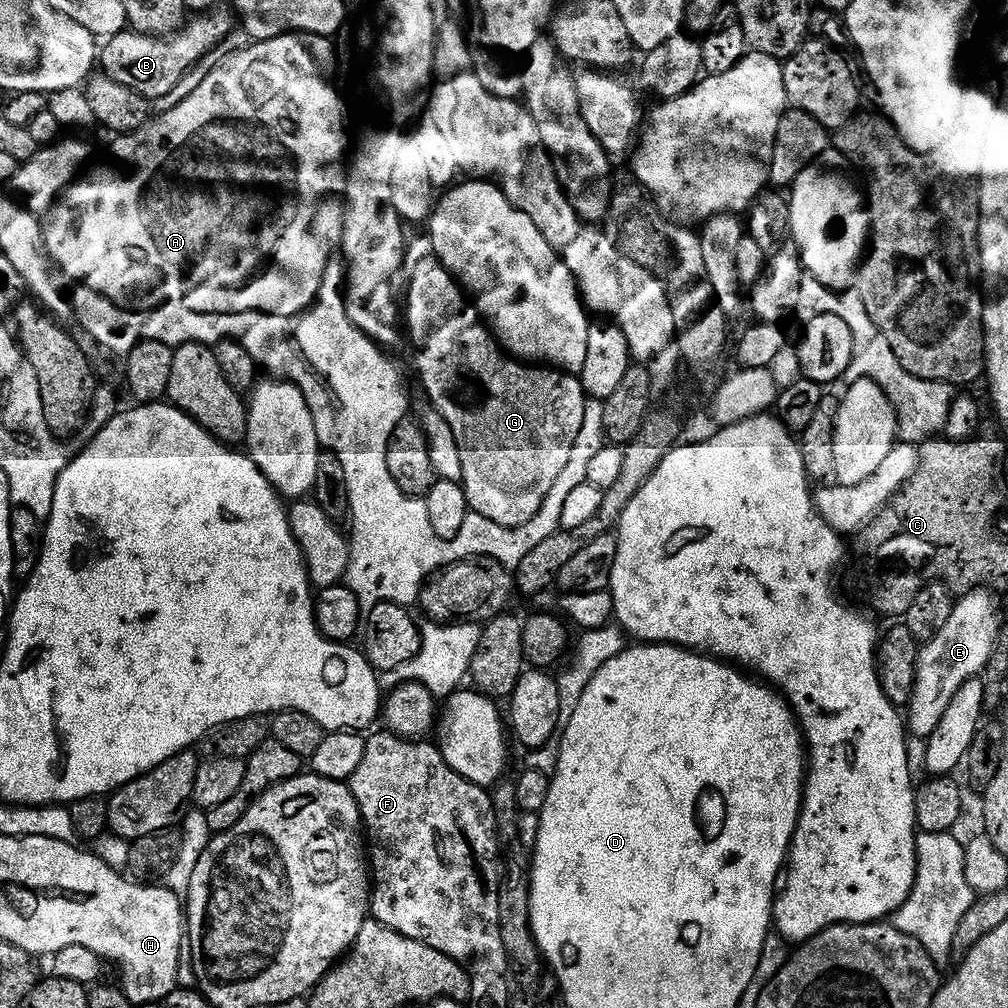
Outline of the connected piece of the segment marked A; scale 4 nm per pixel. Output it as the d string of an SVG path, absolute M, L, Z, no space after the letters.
M289 34L287 36L279 36L278 38L270 38L259 42L249 43L249 48L244 48L241 52L236 52L233 56L228 56L184 101L173 103L168 113L157 116L151 122L144 125L136 132L121 135L112 144L112 156L116 161L113 162L112 168L104 168L101 172L93 174L89 180L80 178L75 181L61 195L60 199L52 205L47 213L46 219L42 224L42 235L44 237L44 250L48 254L49 261L57 269L60 268L72 280L77 280L80 284L85 284L92 292L97 292L100 296L105 296L112 304L121 304L124 308L129 308L132 314L148 313L153 310L163 309L165 306L171 306L173 309L183 309L185 312L193 312L196 316L211 318L213 316L242 316L245 314L263 314L265 316L282 316L285 318L295 318L304 312L316 301L316 295L320 292L320 283L324 277L324 271L328 265L328 261L333 259L334 249L337 247L338 241L342 235L342 204L338 199L338 181L342 176L341 161L346 156L346 133L342 123L342 96L334 85L328 81L328 76L324 73L324 68L320 65L320 60L316 57L316 52L308 44L309 41L300 34Z

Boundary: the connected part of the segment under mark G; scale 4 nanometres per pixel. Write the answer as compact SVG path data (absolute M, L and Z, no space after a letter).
M425 258L415 261L411 267L412 277L408 280L408 336L412 339L413 350L416 351L416 372L420 375L420 384L424 387L429 402L436 407L437 414L444 419L443 427L456 444L462 466L459 483L464 489L468 507L475 515L486 518L503 528L522 526L526 522L530 522L534 518L534 514L538 514L538 510L542 508L542 502L546 500L546 494L550 494L554 482L558 482L558 474L562 474L562 470L566 470L566 462L570 462L570 450L574 450L574 438L578 438L578 430L582 428L584 421L586 407L584 387L580 385L580 381L575 375L565 374L559 370L549 370L544 366L525 366L505 355L494 343L489 329L481 323L477 313L475 311L468 312L467 306L464 305L465 293L456 283L455 278L440 265L439 260Z

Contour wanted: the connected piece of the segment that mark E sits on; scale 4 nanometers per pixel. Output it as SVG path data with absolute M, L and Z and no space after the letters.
M987 590L963 593L953 603L950 619L946 626L942 626L938 638L919 649L916 685L912 700L906 705L906 728L913 737L927 738L934 734L954 694L958 694L968 680L977 679L987 669L990 658L998 650L996 639L1000 636L1000 612L996 609L996 600L997 597Z

